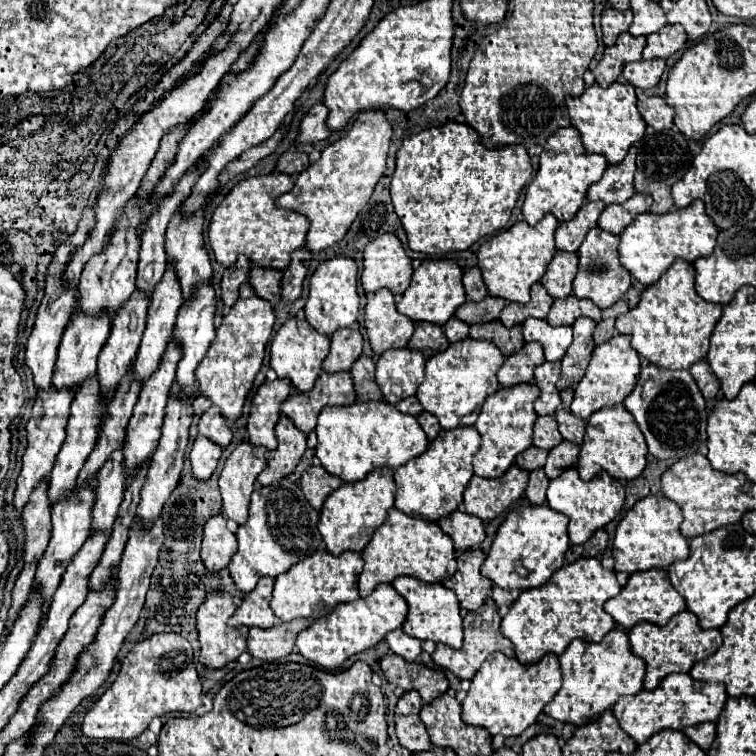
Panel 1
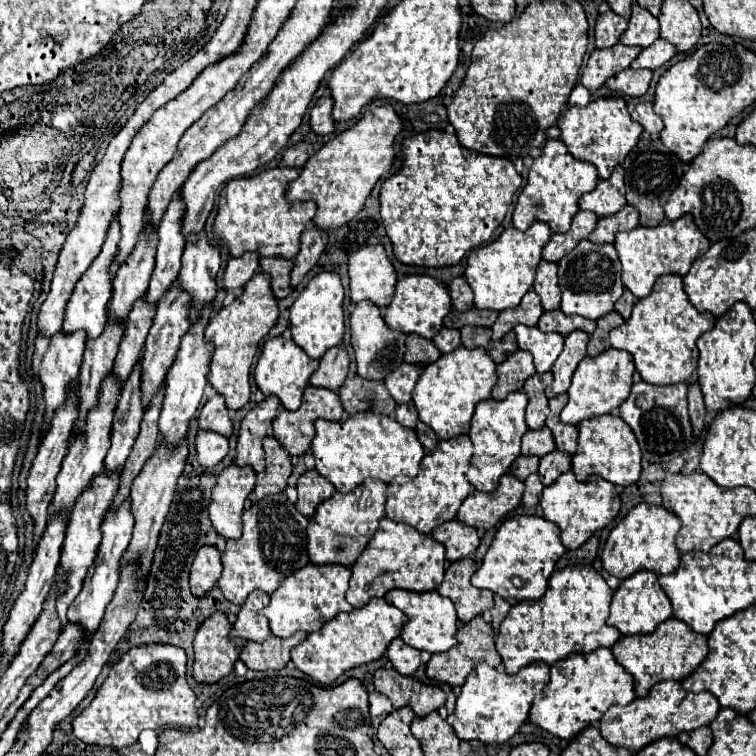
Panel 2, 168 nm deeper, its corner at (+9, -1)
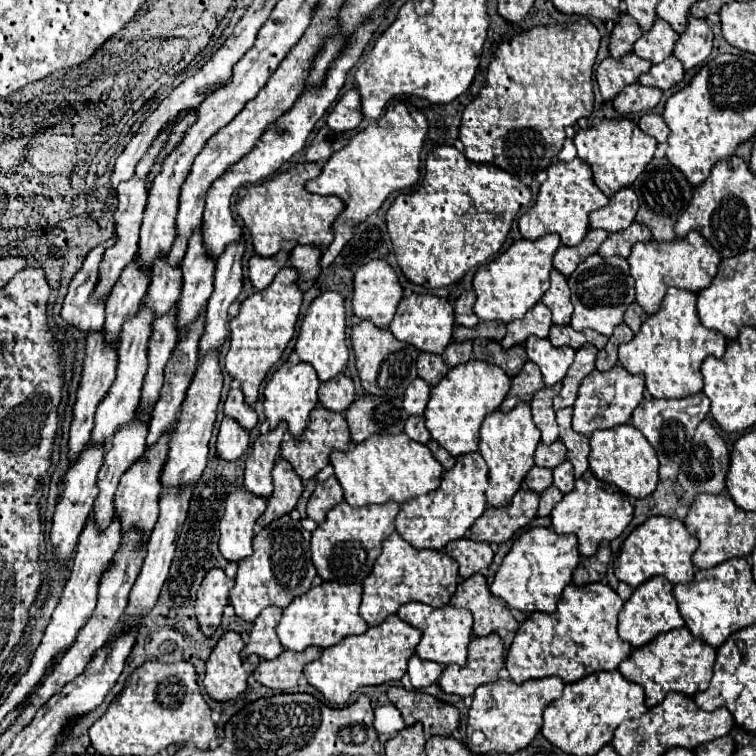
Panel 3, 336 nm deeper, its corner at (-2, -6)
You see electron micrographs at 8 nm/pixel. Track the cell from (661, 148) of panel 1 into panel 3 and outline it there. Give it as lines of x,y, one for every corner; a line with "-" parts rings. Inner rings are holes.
653,158
653,162
647,164
643,174
633,182
633,190
639,198
639,212
635,220
649,226
653,232
653,240
657,242
675,240
673,226
677,218
683,214
683,210
687,208
693,194
693,186
691,182
687,182
687,178
683,178
683,172
675,170
675,166
667,162
667,158

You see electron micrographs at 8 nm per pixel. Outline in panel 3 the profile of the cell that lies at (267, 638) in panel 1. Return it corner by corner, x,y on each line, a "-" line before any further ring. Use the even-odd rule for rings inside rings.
315,646
299,654
295,654
295,650
285,650
283,654
279,654
279,658
261,660
253,676
263,686
269,686
277,692
289,692
297,684
303,666
311,660
317,660
319,654
321,650
315,650

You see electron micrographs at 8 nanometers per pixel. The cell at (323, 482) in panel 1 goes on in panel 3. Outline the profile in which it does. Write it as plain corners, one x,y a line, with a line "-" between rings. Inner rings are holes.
331,476
325,482
317,482
315,492
311,494
309,504
307,504
307,516
315,520
317,524
321,524
325,520
325,514
341,502
343,502
341,484
335,476

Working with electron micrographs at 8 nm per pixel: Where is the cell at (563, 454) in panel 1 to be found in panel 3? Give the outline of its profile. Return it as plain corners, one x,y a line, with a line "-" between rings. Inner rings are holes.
565,460
557,468
553,468
553,484
563,494
567,494
567,492
573,490
573,482
575,482
575,478
573,478
573,466
571,466
569,460

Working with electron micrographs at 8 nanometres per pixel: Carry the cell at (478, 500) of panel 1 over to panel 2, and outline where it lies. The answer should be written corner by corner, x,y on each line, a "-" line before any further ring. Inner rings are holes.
506,473
500,479
496,491
470,493
458,511
458,521
474,529
490,529
518,507
518,503
522,501
522,493
522,481

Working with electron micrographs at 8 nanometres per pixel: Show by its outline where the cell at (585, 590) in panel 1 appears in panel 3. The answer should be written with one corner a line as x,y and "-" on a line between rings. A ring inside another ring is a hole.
593,582
587,586
569,584
563,590
563,598
557,604
557,610
553,614
547,612
533,612
527,616
527,620
517,628
515,640
507,652
507,670
511,674
511,680
521,684
531,678
547,678
547,676
559,676
563,682
577,682
583,676
589,676
597,670
615,670
621,660
625,660
631,654
631,644
623,642
617,634
617,614
623,606
621,596
603,582

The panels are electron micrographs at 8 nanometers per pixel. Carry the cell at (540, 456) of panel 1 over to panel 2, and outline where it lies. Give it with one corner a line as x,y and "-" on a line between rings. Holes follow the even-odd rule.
520,455
520,457
512,463
510,473
512,473
514,477
518,477
520,481
524,481
528,475
532,475
532,473
538,471
538,465
540,465
540,459
538,459
538,457
524,457
524,455

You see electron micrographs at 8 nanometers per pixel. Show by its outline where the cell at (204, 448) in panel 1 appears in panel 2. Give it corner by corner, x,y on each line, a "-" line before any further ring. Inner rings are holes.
200,429
196,437
196,451
198,451
198,461
200,465
212,469
216,463
220,463
228,455
228,437

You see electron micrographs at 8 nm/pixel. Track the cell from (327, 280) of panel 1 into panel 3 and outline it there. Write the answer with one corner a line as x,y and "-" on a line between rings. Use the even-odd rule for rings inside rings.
323,292
311,302
303,318
295,350
301,362
309,362
311,366
315,366
321,382
331,380
347,366
349,348
345,338
345,298
339,292

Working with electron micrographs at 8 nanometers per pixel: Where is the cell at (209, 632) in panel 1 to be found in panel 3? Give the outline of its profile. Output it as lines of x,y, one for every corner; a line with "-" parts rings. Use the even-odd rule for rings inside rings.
225,632
215,644
205,674
205,690
213,700
233,700
247,688
247,666
241,658
243,640
237,632

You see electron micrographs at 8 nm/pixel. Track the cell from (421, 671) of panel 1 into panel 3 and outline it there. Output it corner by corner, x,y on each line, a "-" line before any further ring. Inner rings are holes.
389,686
389,700
399,708
407,726
421,722
427,736
449,736
459,726
459,710
453,704
437,700
423,690
407,690
403,686

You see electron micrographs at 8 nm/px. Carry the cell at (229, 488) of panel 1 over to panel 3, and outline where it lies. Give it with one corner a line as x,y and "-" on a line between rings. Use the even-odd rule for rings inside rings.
245,488
227,496
225,514
219,522
219,550
227,560
243,560
253,554
251,540
255,536
255,520
265,510
265,498
259,498

